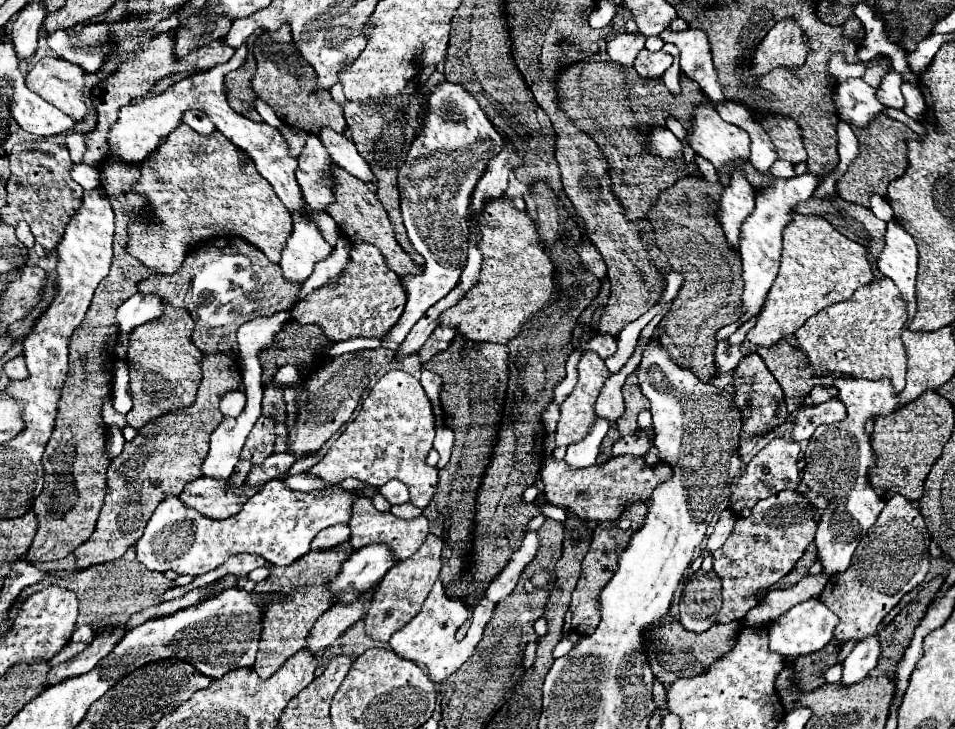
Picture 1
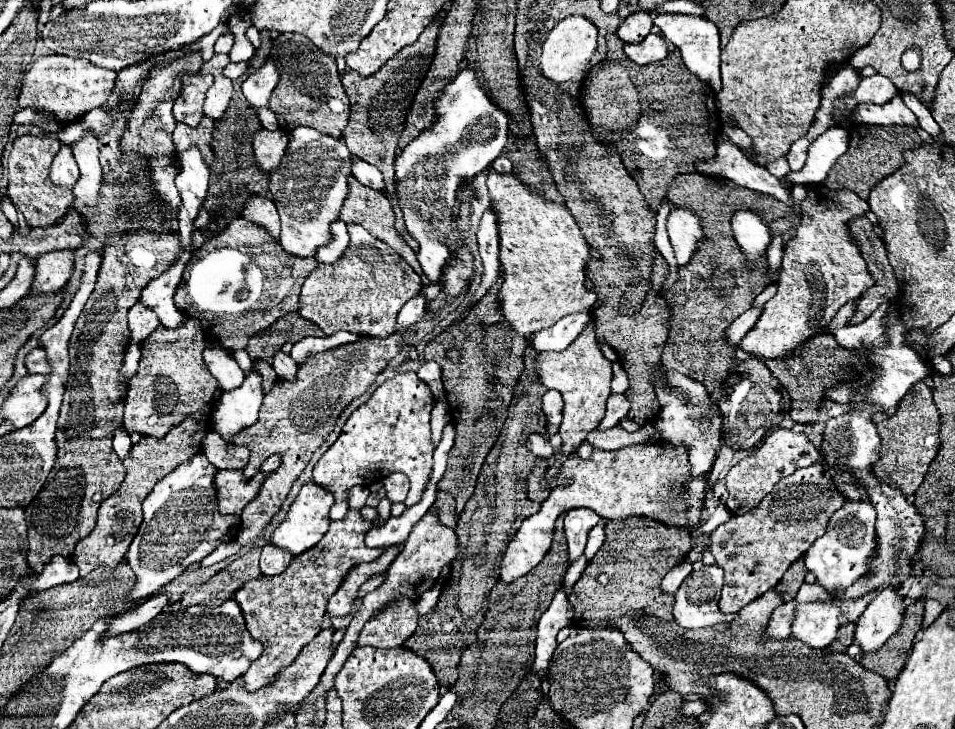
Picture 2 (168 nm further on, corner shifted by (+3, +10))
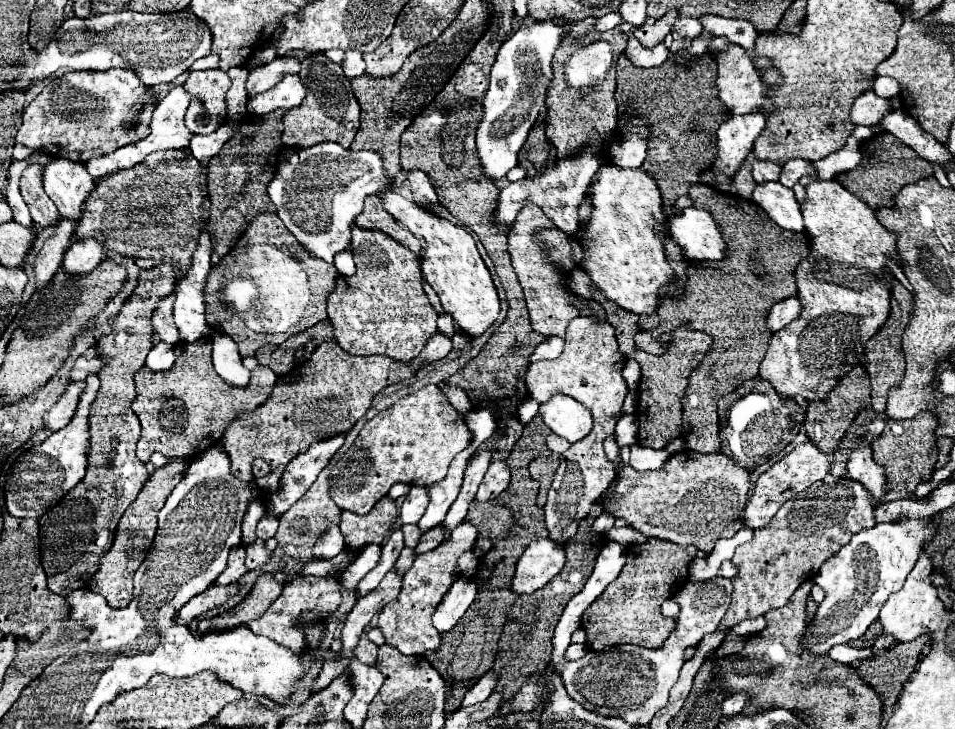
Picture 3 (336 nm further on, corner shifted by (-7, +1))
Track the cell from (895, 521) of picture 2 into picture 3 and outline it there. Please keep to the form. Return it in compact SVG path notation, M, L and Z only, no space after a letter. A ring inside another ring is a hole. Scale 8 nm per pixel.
M863 436L857 438L857 446L849 454L847 472L853 480L861 482L871 492L873 500L879 500L885 494L885 472L873 460L871 442L865 440Z

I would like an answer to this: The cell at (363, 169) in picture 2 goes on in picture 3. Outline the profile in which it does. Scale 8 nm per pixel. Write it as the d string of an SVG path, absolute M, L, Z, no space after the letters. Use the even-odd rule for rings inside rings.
M387 190L381 198L387 212L391 212L397 222L401 222L413 234L419 234L425 240L425 248L421 254L421 274L429 282L433 292L439 296L443 310L451 314L453 320L461 326L461 330L469 336L483 336L485 330L495 324L501 306L495 284L485 262L479 256L473 236L463 226L419 208L415 202L405 200L393 190Z

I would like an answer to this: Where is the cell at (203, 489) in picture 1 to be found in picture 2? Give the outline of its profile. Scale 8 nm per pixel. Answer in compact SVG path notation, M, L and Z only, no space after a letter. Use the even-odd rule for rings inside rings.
M227 469L215 473L215 491L217 491L217 505L223 515L241 513L243 507L257 495L261 483L271 473L259 471L255 477L245 479L243 471Z

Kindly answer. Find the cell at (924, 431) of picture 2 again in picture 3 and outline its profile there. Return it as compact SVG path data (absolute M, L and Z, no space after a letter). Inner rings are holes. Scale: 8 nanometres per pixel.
M921 412L913 420L903 420L895 422L889 420L885 432L873 440L873 456L877 464L885 468L885 478L889 484L889 492L875 502L875 504L885 504L891 500L901 500L901 498L911 498L915 488L921 482L929 482L933 472L935 472L935 462L937 462L937 418L931 412Z

